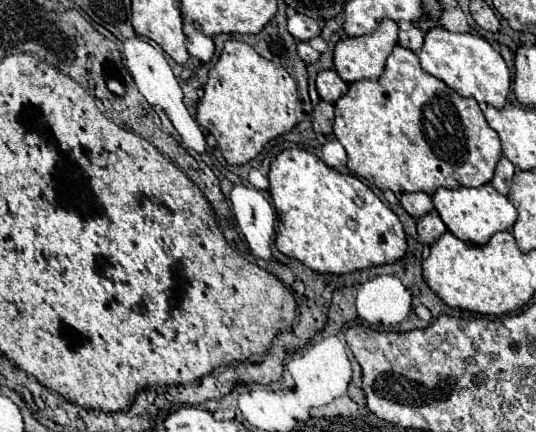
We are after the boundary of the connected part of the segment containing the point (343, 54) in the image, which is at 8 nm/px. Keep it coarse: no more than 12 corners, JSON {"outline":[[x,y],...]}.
{"outline":[[397,23],[343,37],[333,65],[345,83],[377,81],[397,45]]}

